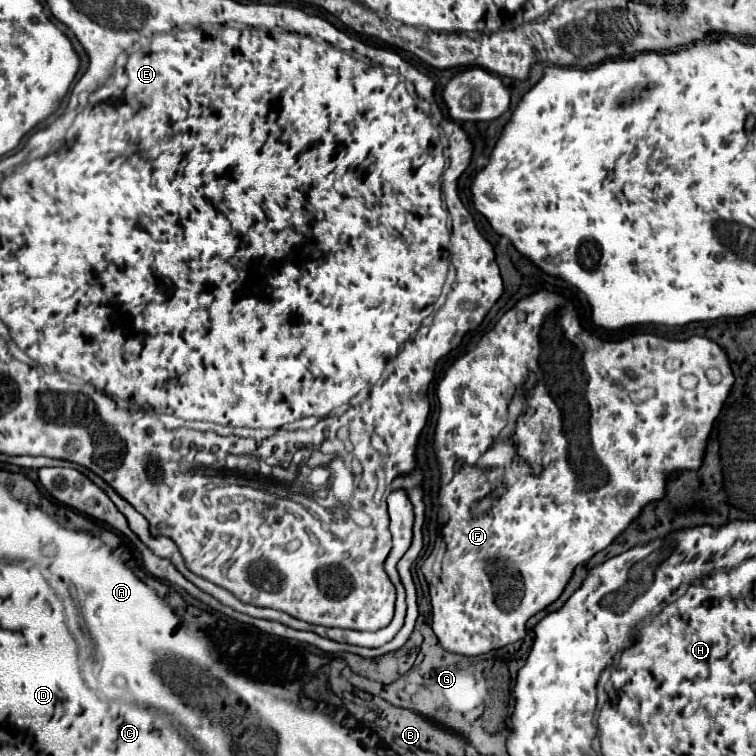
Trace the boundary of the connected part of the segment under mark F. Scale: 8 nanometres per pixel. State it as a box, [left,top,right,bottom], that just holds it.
[422,291,734,657]

